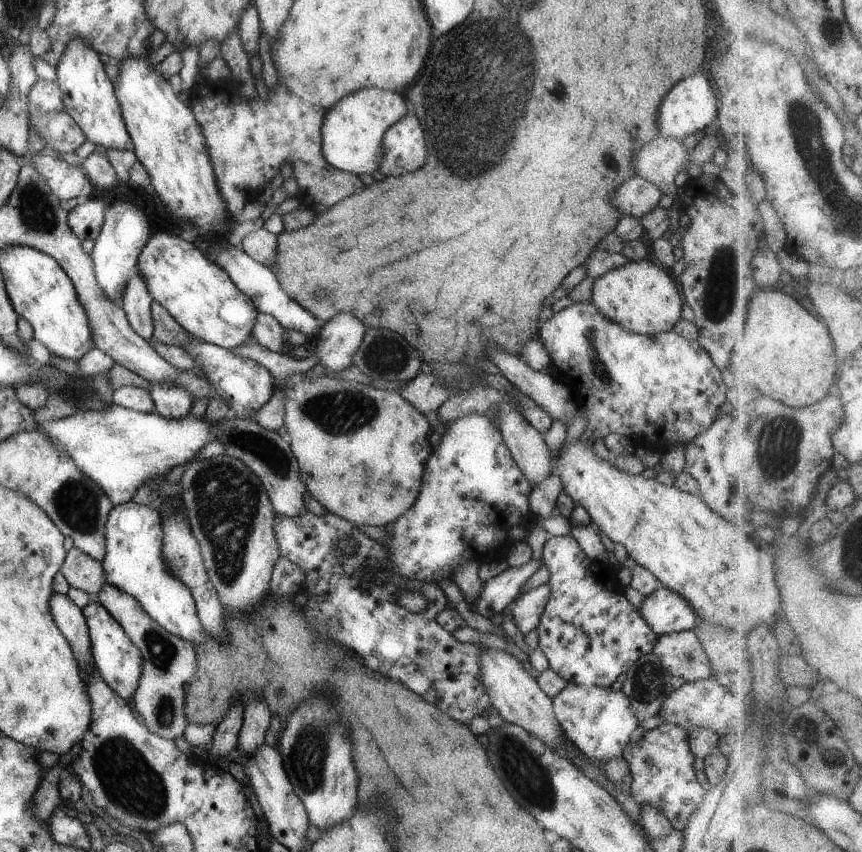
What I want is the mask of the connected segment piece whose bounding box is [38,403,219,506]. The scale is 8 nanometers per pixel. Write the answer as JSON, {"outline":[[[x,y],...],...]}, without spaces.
{"outline":[[[114,403],[103,409],[80,411],[71,417],[52,419],[38,425],[56,444],[59,444],[99,487],[108,495],[113,506],[133,500],[136,491],[155,477],[166,476],[176,466],[188,464],[218,436],[218,422],[211,423],[205,415],[188,413],[183,419],[163,417],[158,411],[143,413]]]}

